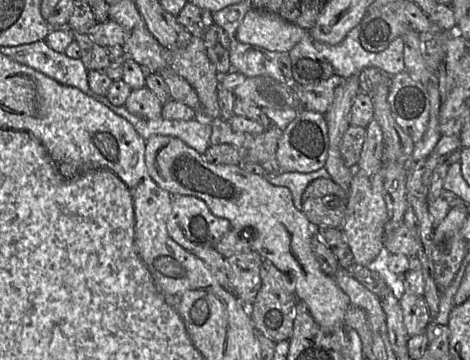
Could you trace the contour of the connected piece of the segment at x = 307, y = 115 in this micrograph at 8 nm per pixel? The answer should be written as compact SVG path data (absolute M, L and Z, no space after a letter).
M300 109L297 117L282 132L275 159L283 172L314 172L324 167L328 156L328 147L328 127L324 114Z

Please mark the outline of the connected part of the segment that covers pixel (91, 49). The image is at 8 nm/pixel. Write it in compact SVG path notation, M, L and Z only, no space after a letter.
M72 31L72 34L80 48L80 60L88 71L102 72L113 81L122 79L123 63L131 59L125 46L100 46L89 34L76 31Z

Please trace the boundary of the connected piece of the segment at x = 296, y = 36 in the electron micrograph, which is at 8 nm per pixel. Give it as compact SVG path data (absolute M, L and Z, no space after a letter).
M251 8L237 30L237 39L270 51L289 52L306 33L276 15Z

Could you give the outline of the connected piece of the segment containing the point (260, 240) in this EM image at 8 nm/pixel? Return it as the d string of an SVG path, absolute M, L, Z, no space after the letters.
M172 136L149 137L145 146L145 163L149 175L160 188L172 196L194 196L203 200L215 216L230 222L231 229L242 229L249 237L250 249L291 278L298 301L307 306L323 330L346 329L344 321L352 305L350 299L321 269L311 244L316 228L295 207L287 187L275 186L240 166L210 163Z

